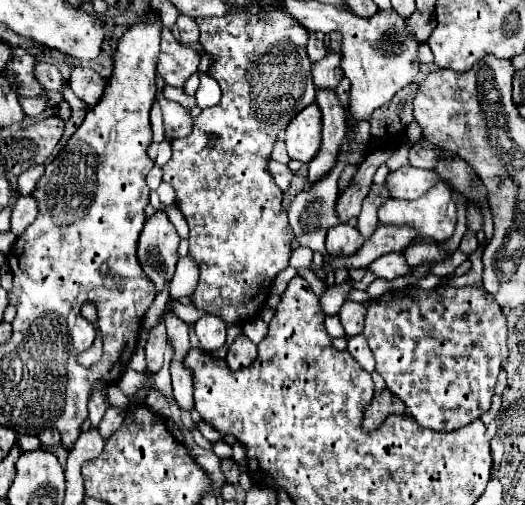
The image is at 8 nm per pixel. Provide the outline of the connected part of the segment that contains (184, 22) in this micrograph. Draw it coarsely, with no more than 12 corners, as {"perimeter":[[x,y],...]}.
{"perimeter":[[178,16],[184,46],[198,42],[194,18]]}

